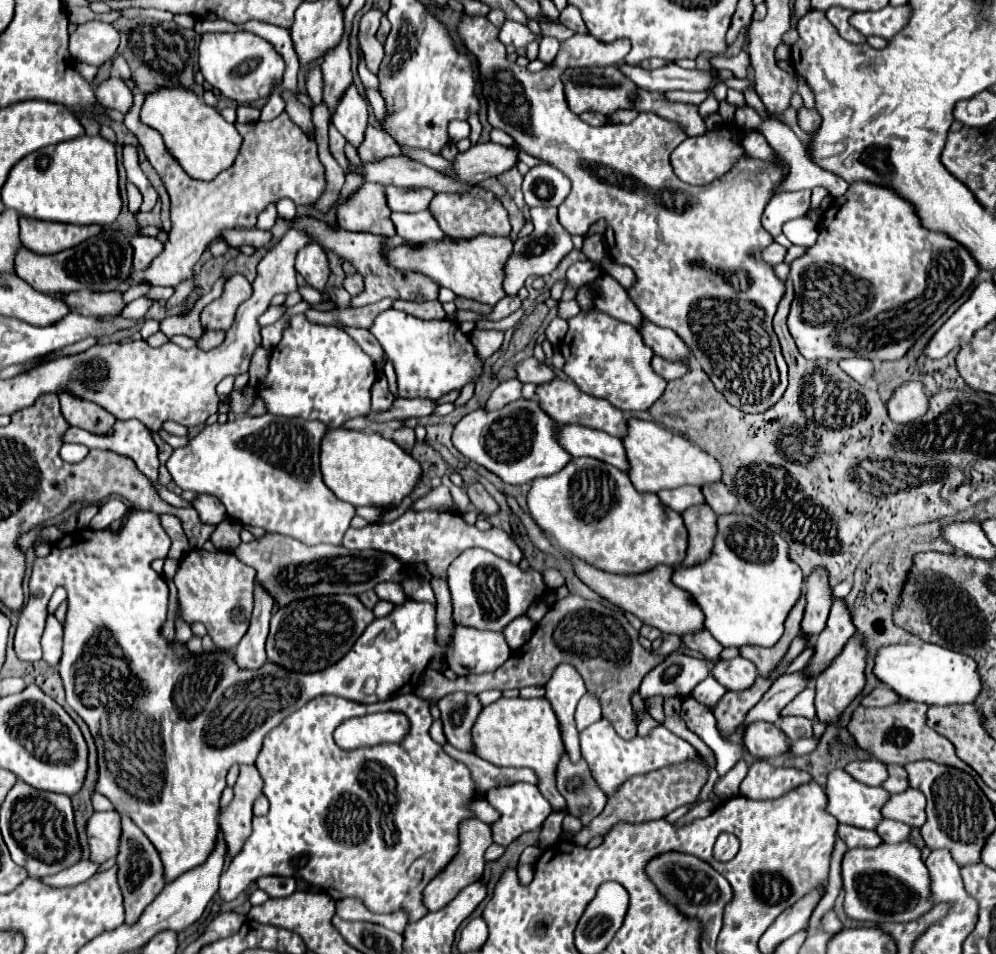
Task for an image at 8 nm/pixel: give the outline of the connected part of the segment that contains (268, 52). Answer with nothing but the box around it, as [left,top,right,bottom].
[200,33,286,103]

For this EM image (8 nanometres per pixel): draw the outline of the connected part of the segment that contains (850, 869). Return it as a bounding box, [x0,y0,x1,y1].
[842,841,934,923]

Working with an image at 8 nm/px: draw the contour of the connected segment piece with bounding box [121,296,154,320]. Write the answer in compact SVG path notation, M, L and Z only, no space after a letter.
M142 296L124 308L121 315L127 319L142 319L154 301Z

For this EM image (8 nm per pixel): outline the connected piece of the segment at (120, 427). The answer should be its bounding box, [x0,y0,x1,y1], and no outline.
[64,419,192,508]

